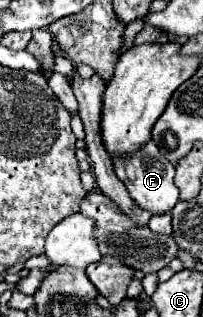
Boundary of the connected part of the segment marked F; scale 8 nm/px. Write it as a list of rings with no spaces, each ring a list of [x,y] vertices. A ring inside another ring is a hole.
[[[148,140],[148,144],[144,144],[144,148],[138,148],[136,152],[132,152],[132,156],[124,156],[124,160],[116,160],[114,172],[124,182],[132,200],[140,208],[150,210],[152,214],[164,214],[176,206],[178,188],[174,186],[174,166],[160,154],[154,140]]]

